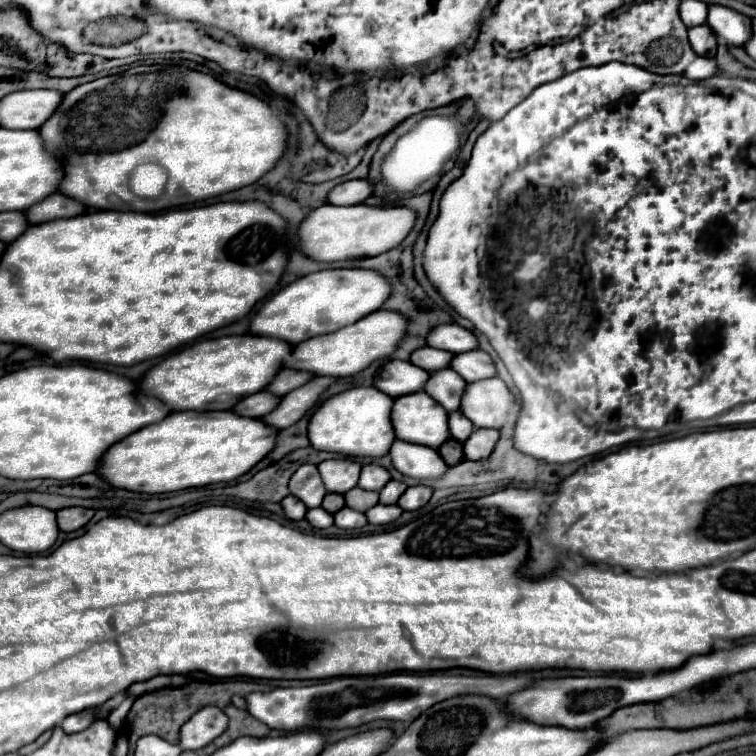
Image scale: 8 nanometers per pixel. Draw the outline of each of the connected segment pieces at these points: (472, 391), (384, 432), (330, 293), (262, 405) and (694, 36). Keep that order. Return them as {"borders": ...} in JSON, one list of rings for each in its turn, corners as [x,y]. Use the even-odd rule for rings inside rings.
{"borders":[[[[499,379],[469,383],[461,399],[461,411],[477,429],[503,429],[515,407],[515,397]]],[[[355,387],[327,399],[311,417],[309,441],[319,451],[333,451],[347,457],[385,457],[397,439],[391,425],[393,399],[375,387]]],[[[325,269],[305,277],[299,277],[291,285],[277,291],[263,303],[257,315],[251,319],[253,335],[267,335],[283,339],[291,345],[299,345],[315,335],[335,333],[369,313],[381,309],[389,299],[389,279],[373,269]]],[[[255,393],[245,397],[243,401],[239,401],[233,411],[237,415],[245,415],[245,417],[265,417],[265,413],[271,413],[277,407],[277,401],[281,401],[281,397],[273,397],[273,393]]],[[[699,25],[695,29],[689,29],[689,41],[691,41],[691,49],[697,55],[701,55],[701,57],[715,57],[717,39],[715,39],[713,31],[707,25]]]]}

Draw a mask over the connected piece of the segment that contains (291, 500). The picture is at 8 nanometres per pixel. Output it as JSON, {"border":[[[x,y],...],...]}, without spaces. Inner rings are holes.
{"border":[[[287,495],[287,497],[281,501],[281,507],[283,507],[285,515],[287,515],[289,519],[295,519],[295,521],[303,519],[303,515],[305,515],[305,511],[307,511],[307,507],[305,507],[297,497],[293,497],[293,495]]]}

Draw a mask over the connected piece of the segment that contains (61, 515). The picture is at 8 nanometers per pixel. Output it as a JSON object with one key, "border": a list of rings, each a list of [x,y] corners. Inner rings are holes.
{"border":[[[65,507],[57,511],[57,523],[61,531],[75,531],[79,527],[83,527],[91,517],[95,515],[93,509],[85,509],[85,507]]]}

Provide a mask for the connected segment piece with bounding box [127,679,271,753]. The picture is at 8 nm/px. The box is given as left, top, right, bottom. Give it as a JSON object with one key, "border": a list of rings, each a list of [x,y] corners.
{"border":[[[227,679],[227,681],[191,681],[189,685],[185,687],[165,687],[165,689],[159,689],[159,691],[151,691],[151,693],[145,693],[141,697],[137,697],[137,701],[133,703],[129,715],[127,715],[127,725],[129,725],[129,751],[133,753],[133,747],[137,743],[139,737],[147,735],[147,733],[155,733],[159,735],[161,739],[169,741],[169,743],[177,743],[179,741],[179,729],[181,725],[195,713],[199,711],[201,707],[205,705],[215,705],[219,707],[223,713],[227,713],[229,717],[229,729],[227,729],[227,743],[231,743],[233,739],[241,737],[241,735],[249,735],[249,737],[265,737],[269,731],[267,727],[265,729],[259,729],[259,723],[257,719],[253,719],[249,713],[243,713],[239,711],[233,703],[231,703],[231,697],[233,695],[241,695],[245,697],[247,693],[251,691],[267,691],[271,689],[269,685],[263,685],[263,683],[257,683],[253,679]]]}

